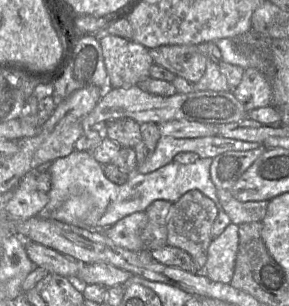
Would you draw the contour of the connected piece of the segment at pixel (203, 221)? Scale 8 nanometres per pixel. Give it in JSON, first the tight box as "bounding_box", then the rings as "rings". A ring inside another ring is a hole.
{"bounding_box":[167,190,219,272],"rings":[[[190,190],[172,203],[167,221],[167,245],[187,252],[198,269],[203,272],[207,252],[212,241],[212,226],[219,209],[215,202],[199,190]]]}

